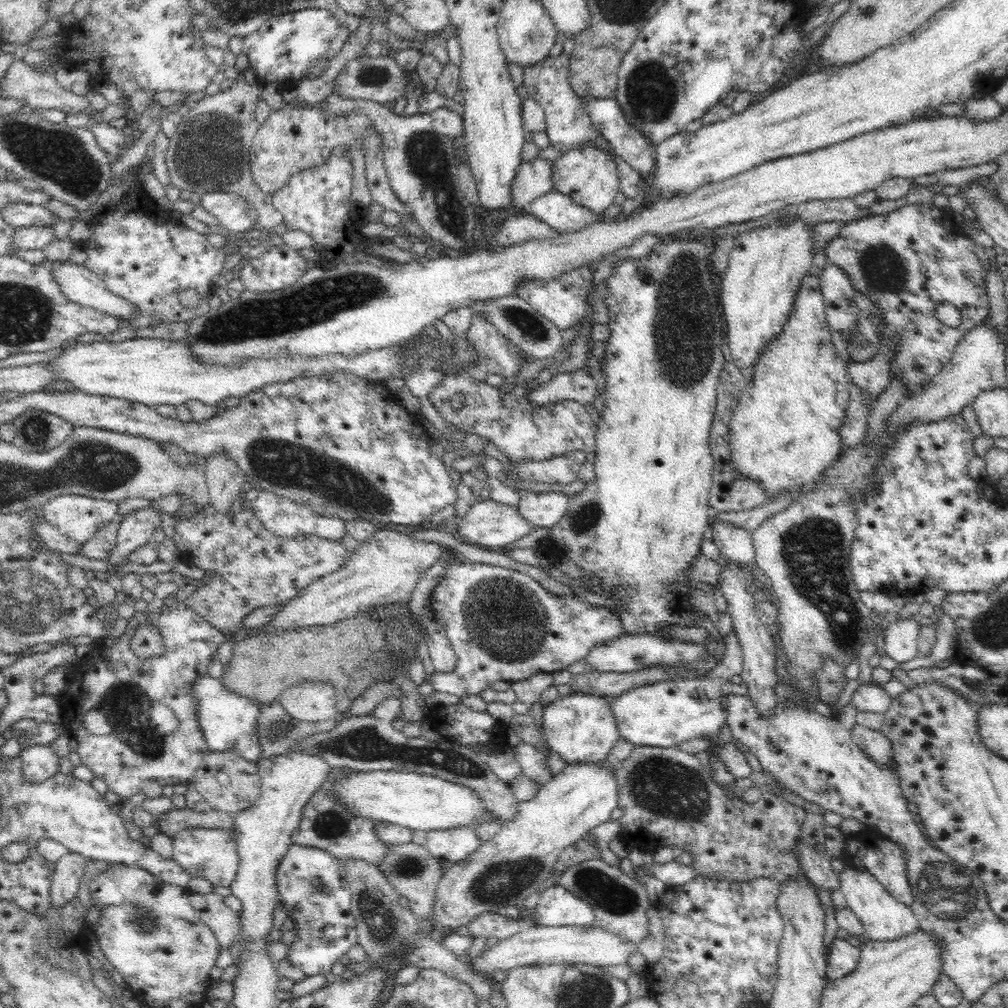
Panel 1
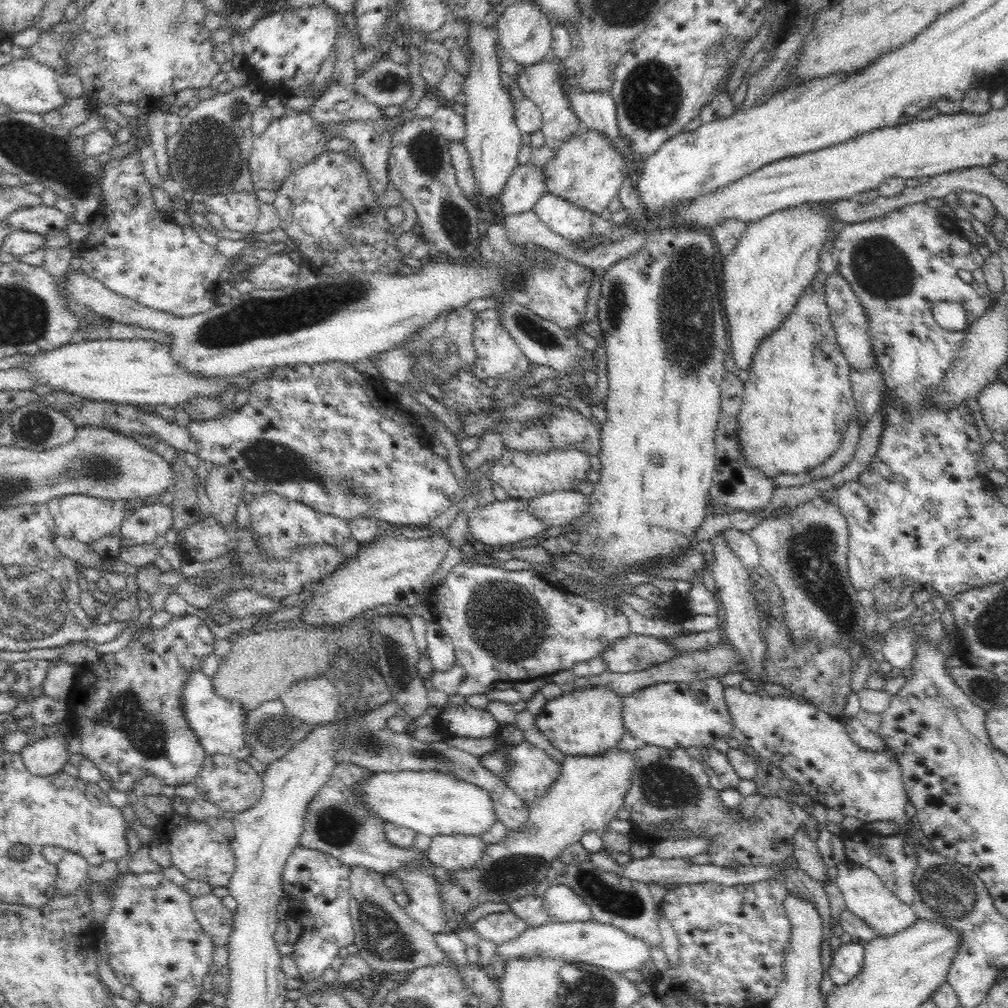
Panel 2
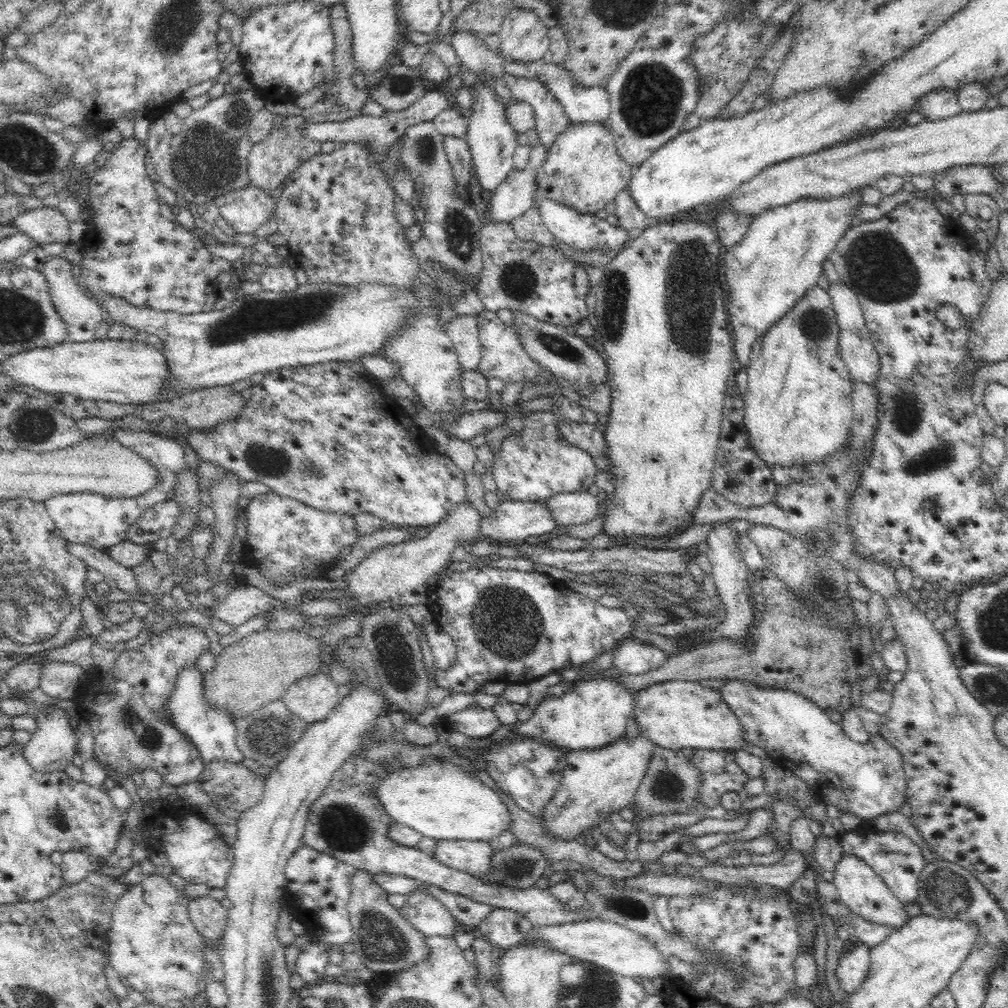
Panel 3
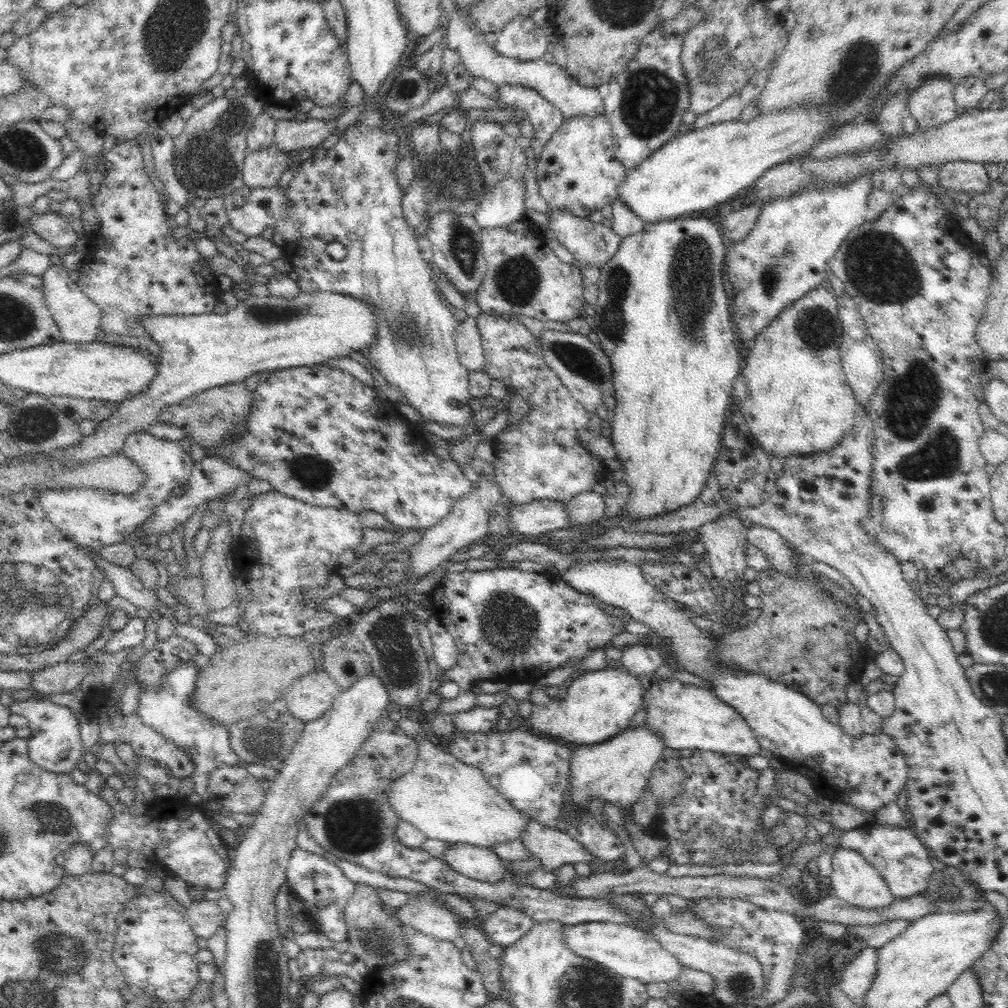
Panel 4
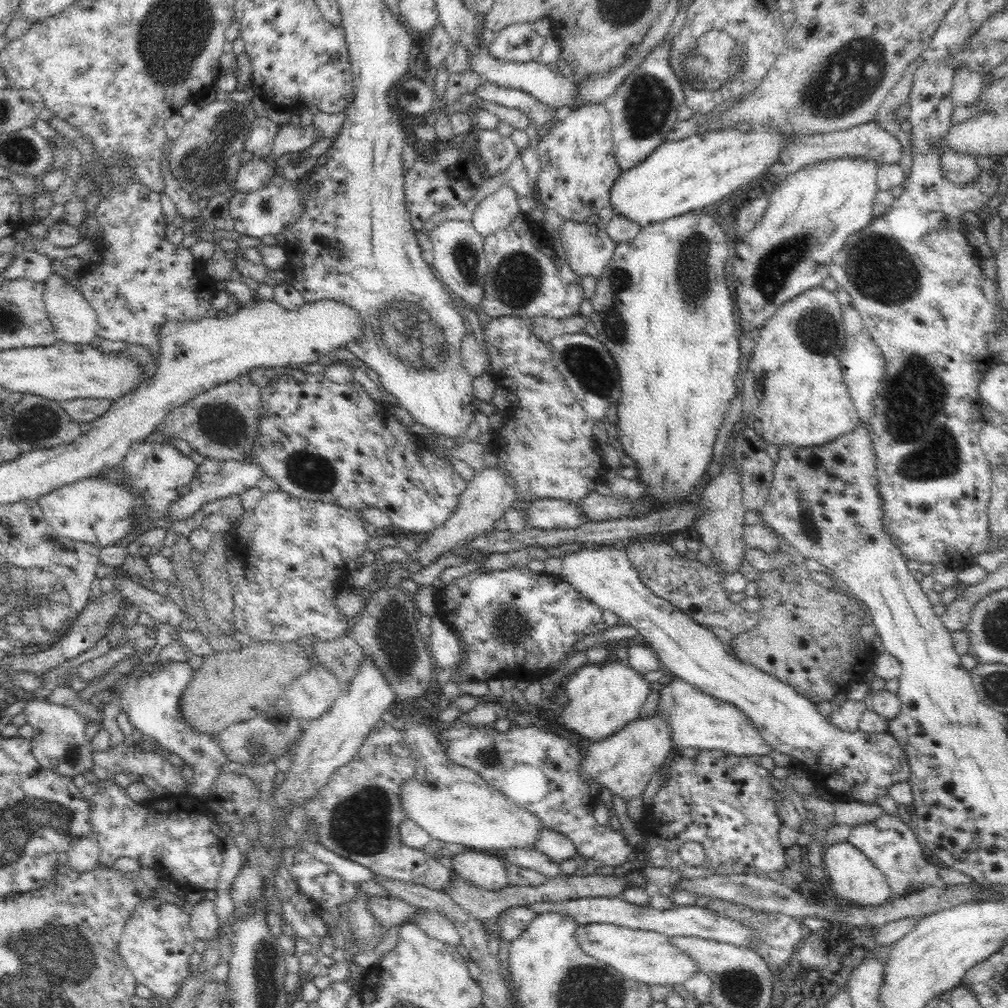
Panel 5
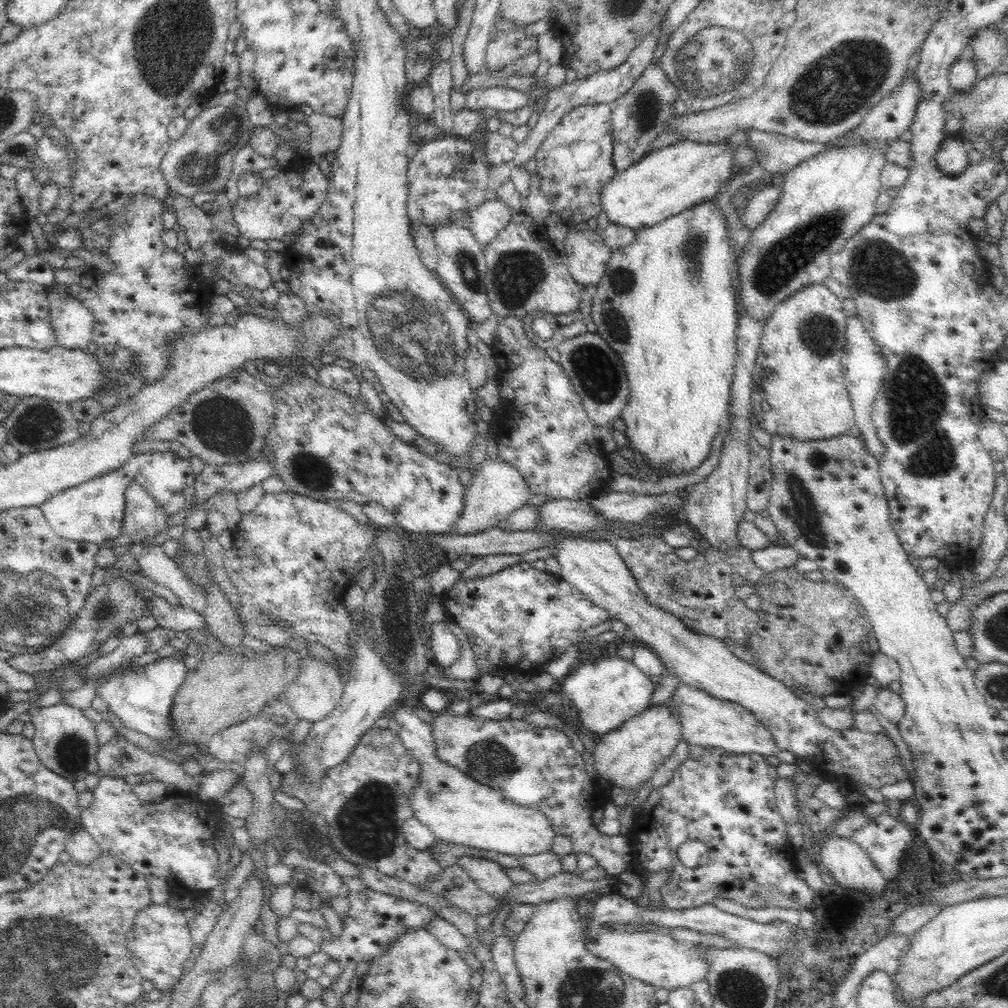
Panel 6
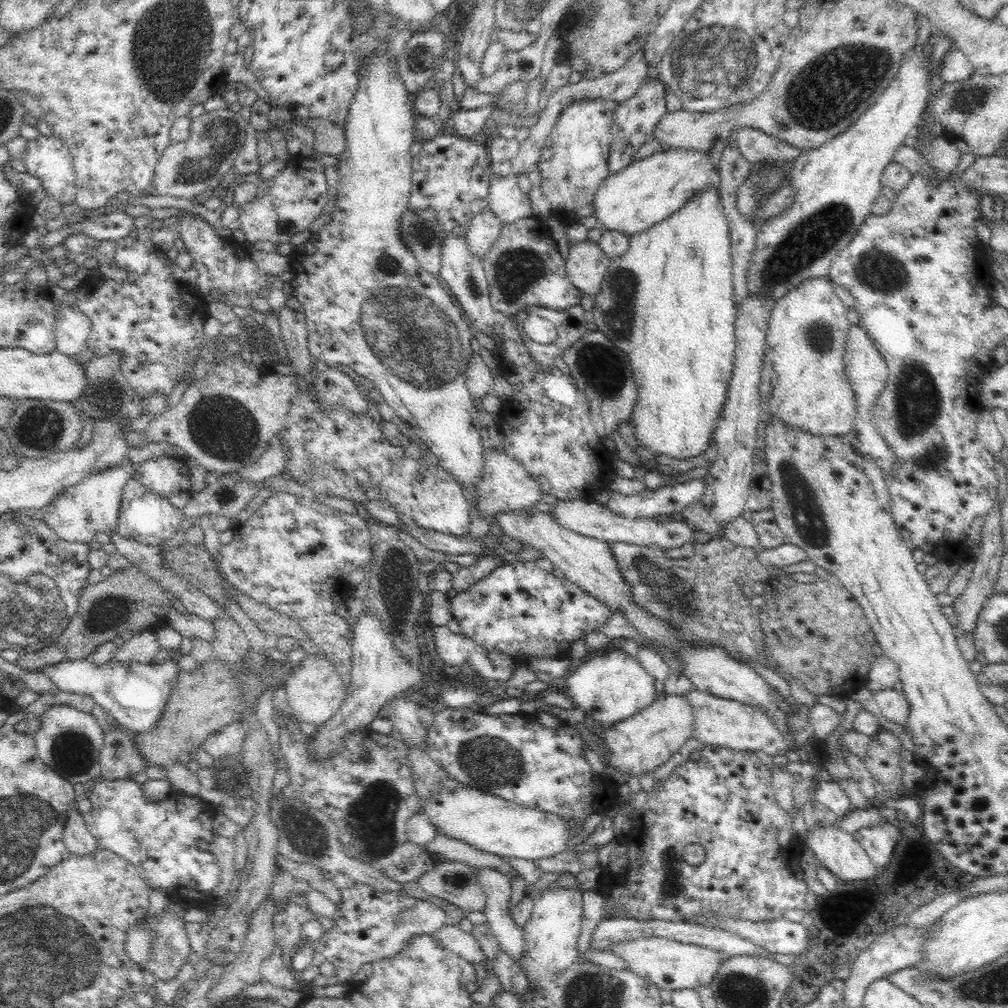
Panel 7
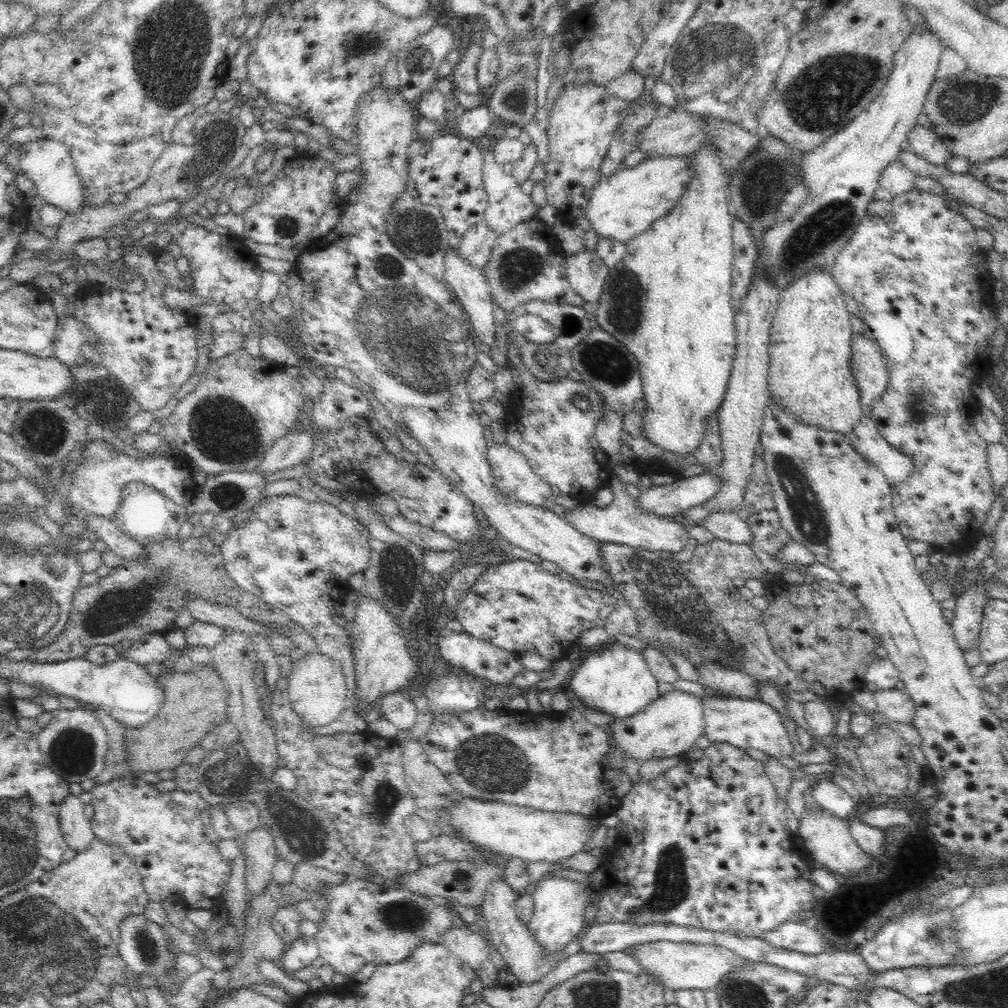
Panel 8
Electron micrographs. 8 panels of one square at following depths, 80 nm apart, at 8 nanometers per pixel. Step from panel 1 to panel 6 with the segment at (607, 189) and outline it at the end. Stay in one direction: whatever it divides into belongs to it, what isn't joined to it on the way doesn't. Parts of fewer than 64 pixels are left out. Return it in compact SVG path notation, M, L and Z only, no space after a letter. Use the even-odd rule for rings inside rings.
M600 102L598 104L584 104L570 108L554 130L548 134L548 138L542 142L538 154L536 154L537 170L541 189L548 199L551 212L556 214L566 223L578 224L596 217L600 212L600 192L602 186L612 180L612 176L617 171L614 168L613 139L611 125L611 108L609 103Z

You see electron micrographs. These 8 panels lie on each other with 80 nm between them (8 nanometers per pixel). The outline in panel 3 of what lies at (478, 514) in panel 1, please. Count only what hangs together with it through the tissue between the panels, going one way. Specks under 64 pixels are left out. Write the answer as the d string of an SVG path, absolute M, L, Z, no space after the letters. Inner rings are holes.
M502 501L494 515L481 518L481 534L495 540L496 544L513 545L528 536L540 536L552 532L557 524L547 501Z

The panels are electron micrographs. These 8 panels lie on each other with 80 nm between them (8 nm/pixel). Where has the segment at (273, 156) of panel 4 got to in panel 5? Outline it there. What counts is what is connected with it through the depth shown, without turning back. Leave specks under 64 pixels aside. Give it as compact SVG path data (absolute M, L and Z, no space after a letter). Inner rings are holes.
M251 157L237 172L234 188L242 193L254 192L266 186L274 174L274 161L264 161L262 157Z

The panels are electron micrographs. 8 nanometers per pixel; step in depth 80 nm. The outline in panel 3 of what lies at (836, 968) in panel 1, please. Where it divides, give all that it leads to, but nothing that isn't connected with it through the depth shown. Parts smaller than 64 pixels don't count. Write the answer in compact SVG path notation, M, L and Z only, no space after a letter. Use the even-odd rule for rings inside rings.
M864 943L850 947L840 958L836 976L847 994L855 993L872 968L871 948Z

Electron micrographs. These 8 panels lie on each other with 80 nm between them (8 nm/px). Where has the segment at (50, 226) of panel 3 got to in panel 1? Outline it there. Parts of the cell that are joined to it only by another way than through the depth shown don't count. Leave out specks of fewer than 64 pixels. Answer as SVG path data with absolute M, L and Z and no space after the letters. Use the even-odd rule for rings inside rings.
M15 202L6 205L1 210L3 219L12 227L29 227L38 225L54 225L59 219L57 214L44 208L43 205Z

